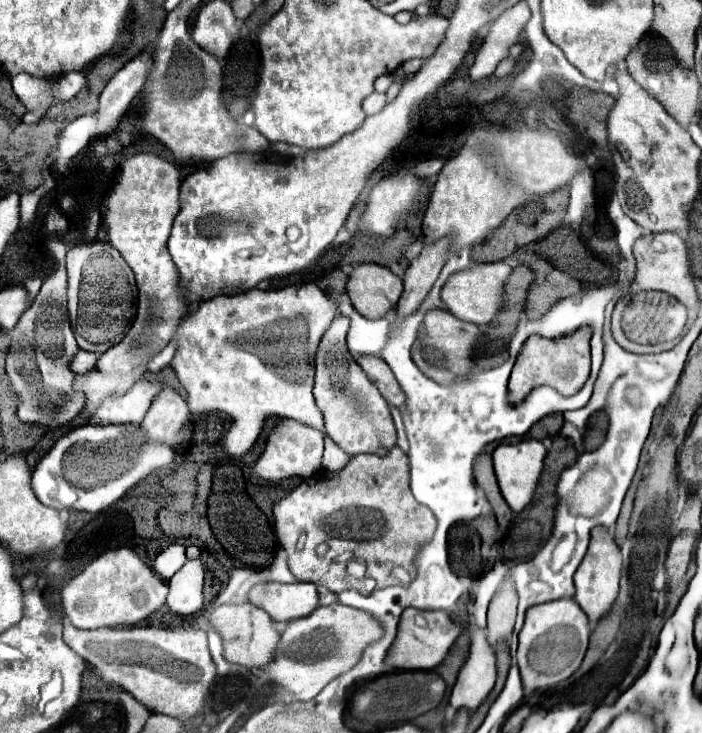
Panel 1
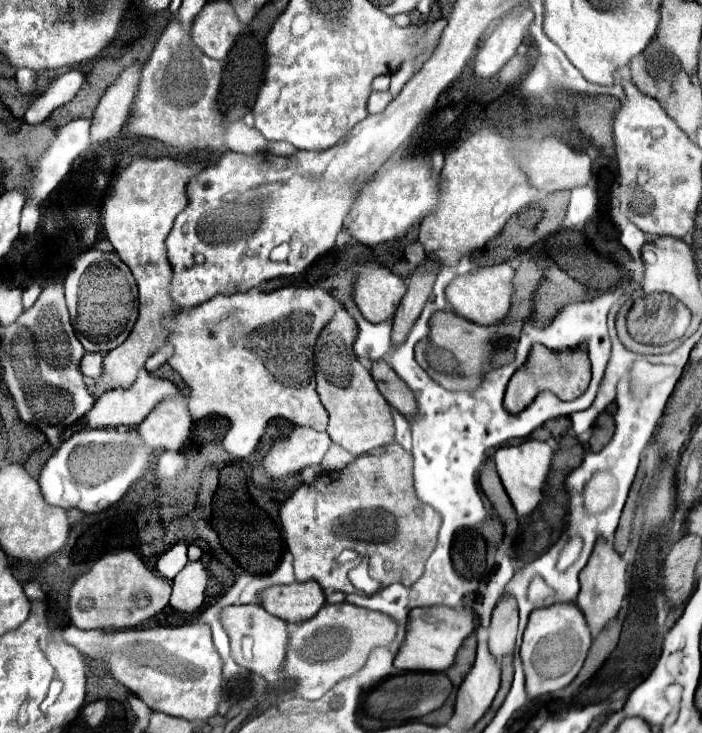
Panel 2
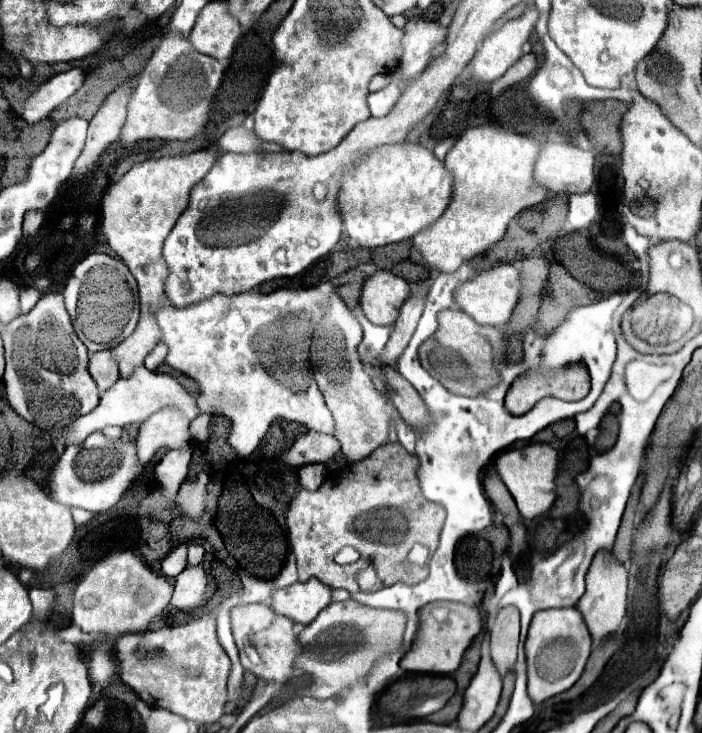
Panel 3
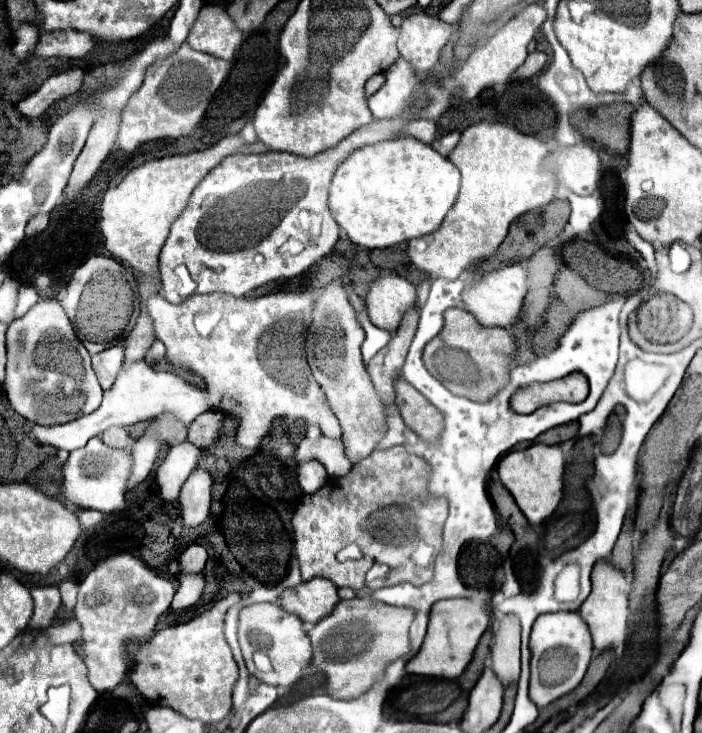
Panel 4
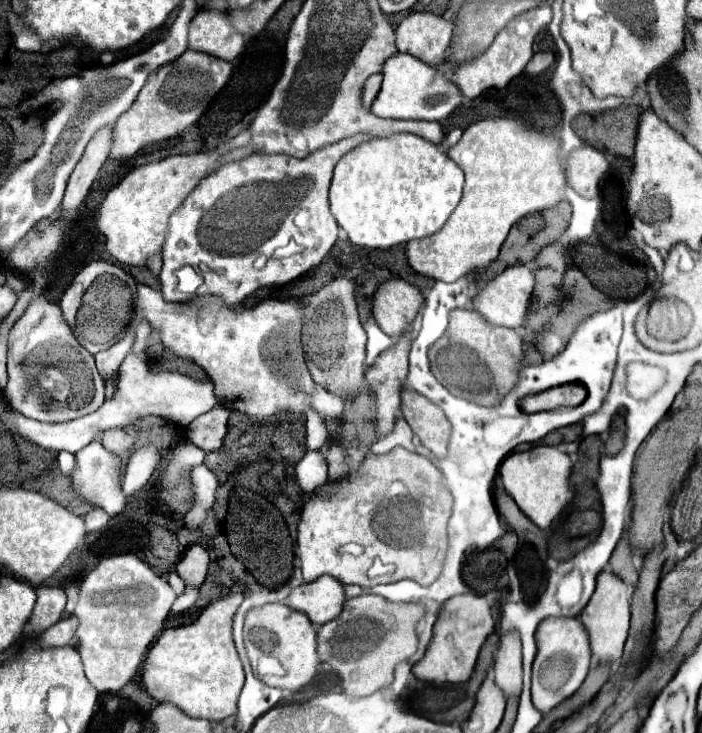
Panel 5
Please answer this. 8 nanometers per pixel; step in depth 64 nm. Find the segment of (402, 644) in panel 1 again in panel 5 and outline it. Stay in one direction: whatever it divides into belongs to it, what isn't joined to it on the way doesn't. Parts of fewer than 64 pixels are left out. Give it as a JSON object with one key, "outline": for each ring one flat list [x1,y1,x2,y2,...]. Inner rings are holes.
{"outline":[[462,594,462,596,450,598,440,608,438,620,434,624,432,640,426,648,424,658,414,664,412,674,424,682,434,682,434,684,466,682,476,664,480,646,484,644,486,636,494,630,494,626,496,626,494,604,486,602,482,596]]}

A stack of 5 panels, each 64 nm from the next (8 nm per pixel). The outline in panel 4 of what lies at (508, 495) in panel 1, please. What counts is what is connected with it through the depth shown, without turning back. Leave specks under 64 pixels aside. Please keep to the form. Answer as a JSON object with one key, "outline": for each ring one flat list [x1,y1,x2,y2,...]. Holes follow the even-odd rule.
{"outline":[[534,444,526,450,512,450,498,462,498,476,508,492,514,496,518,508,528,518,530,524,544,522,562,500,562,474,564,474,564,454,560,446]]}

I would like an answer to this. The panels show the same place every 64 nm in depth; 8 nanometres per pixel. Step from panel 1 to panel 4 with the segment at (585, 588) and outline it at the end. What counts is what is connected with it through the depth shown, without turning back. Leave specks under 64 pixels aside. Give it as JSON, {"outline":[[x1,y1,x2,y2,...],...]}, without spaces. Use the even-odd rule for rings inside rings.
{"outline":[[598,560,592,570,592,592,580,606,580,616,590,628,592,640,594,640,594,654,600,654,608,648,614,648,616,652,622,650,626,640,626,618,628,618,628,594,630,594,630,582,626,580,626,574,612,566,608,560]]}

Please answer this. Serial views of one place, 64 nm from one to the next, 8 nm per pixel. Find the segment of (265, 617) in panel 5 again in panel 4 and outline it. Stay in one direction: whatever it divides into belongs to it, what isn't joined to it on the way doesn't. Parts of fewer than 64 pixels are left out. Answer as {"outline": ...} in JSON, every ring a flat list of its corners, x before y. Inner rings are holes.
{"outline":[[278,604,244,606,238,614,238,642,248,672,264,684,290,688,310,666,312,648,306,636,304,622,298,616,284,612]]}

